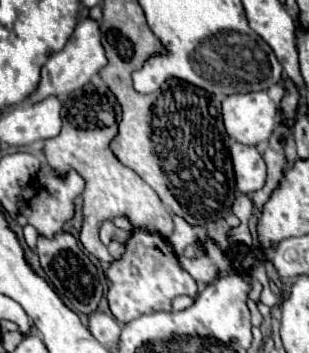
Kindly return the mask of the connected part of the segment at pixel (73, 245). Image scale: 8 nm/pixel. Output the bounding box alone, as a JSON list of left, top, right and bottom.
[37,232,101,314]

